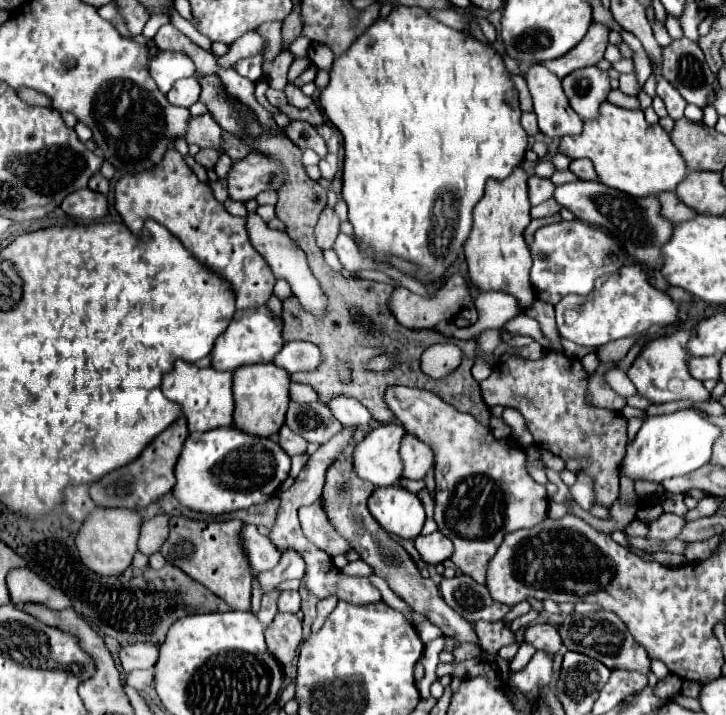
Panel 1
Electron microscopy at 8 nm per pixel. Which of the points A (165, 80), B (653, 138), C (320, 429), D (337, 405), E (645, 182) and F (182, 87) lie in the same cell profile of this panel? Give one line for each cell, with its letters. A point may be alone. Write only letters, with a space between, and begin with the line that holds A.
A
B E
C
D
F

